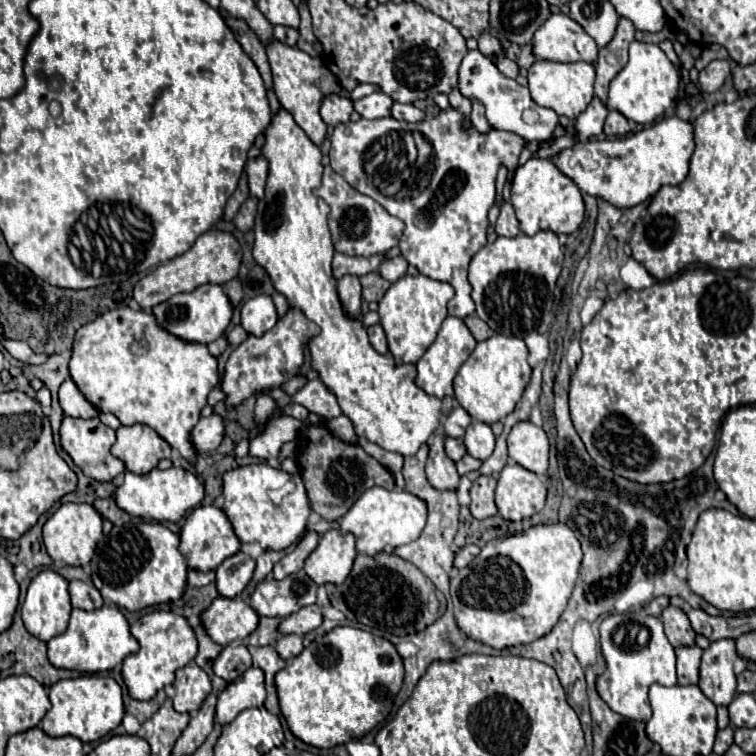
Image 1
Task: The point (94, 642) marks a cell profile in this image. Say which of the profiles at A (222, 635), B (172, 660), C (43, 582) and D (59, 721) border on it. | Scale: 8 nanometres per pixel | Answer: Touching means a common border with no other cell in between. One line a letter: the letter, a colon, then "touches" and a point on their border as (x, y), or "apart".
A: apart
B: touches (137, 643)
C: touches (65, 628)
D: touches (95, 674)

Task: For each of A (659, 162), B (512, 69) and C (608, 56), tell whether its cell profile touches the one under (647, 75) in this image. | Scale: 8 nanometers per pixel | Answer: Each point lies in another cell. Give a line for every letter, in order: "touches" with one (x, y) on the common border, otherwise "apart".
A: touches (655, 120)
B: apart
C: touches (619, 70)

